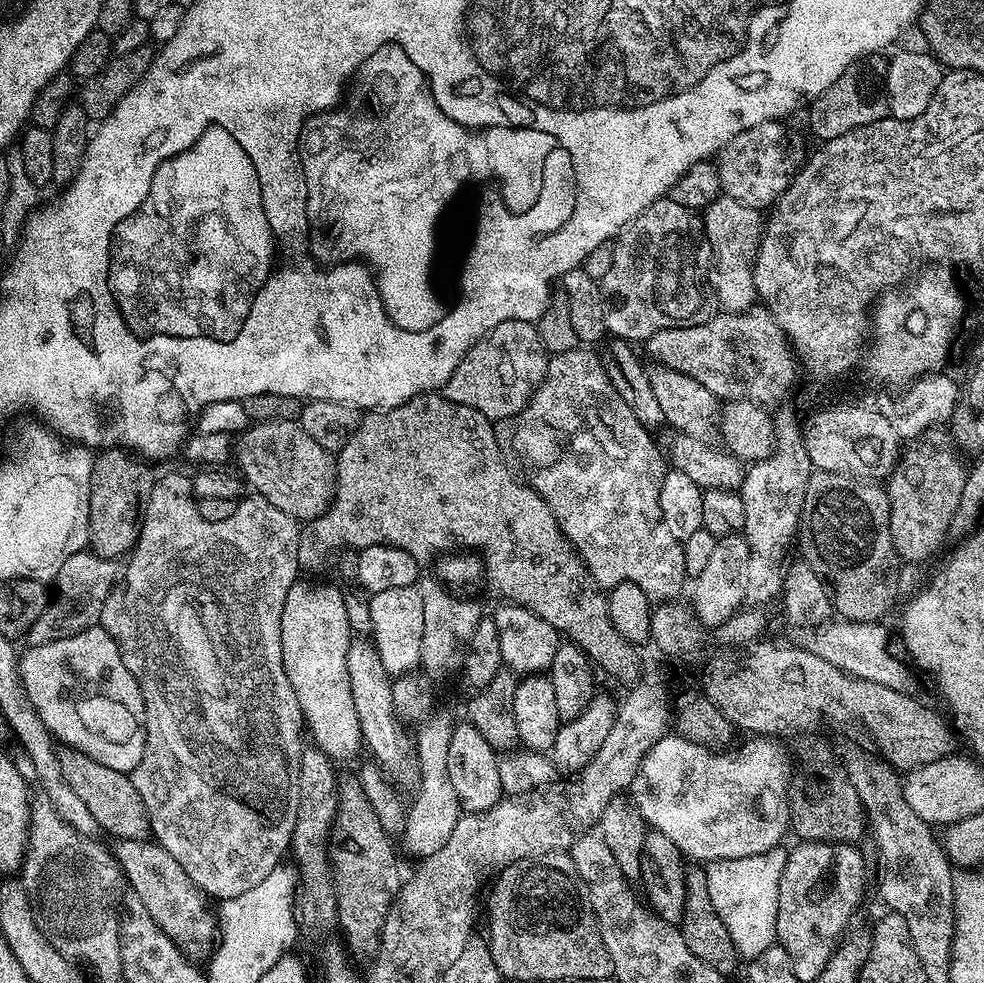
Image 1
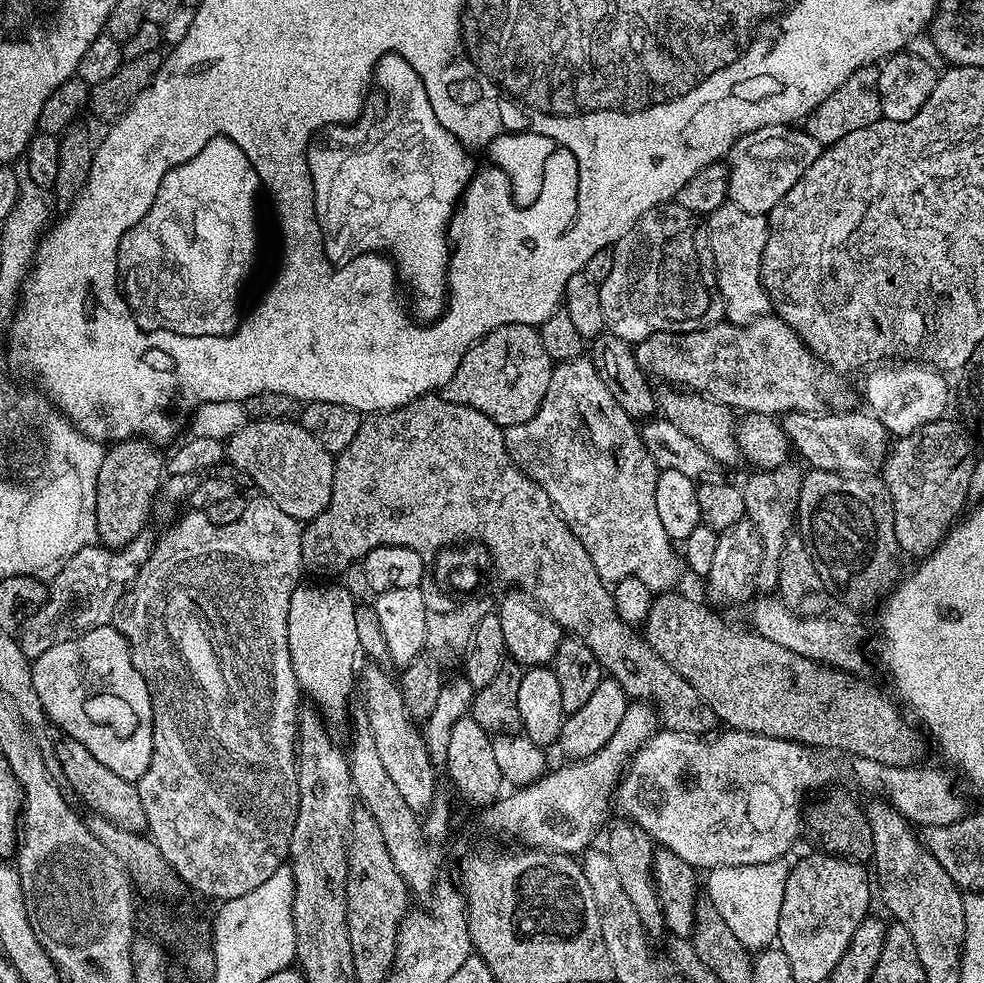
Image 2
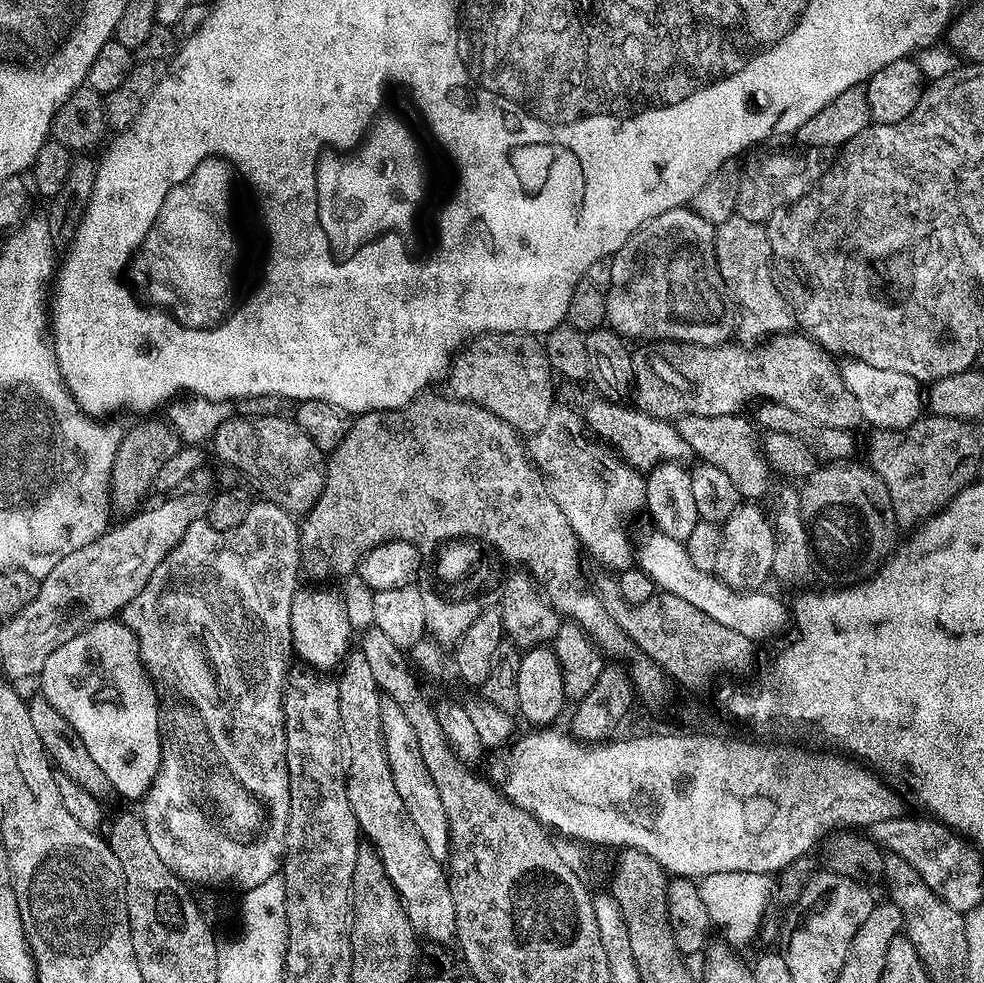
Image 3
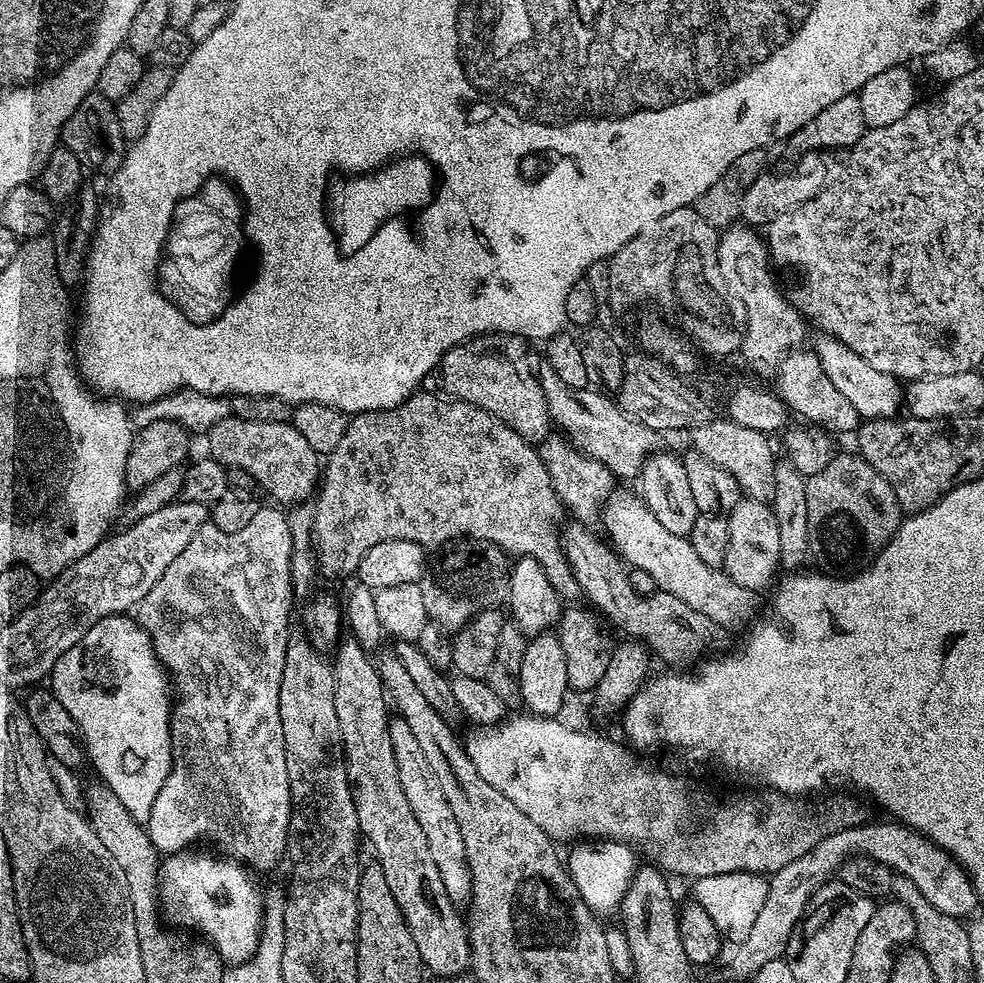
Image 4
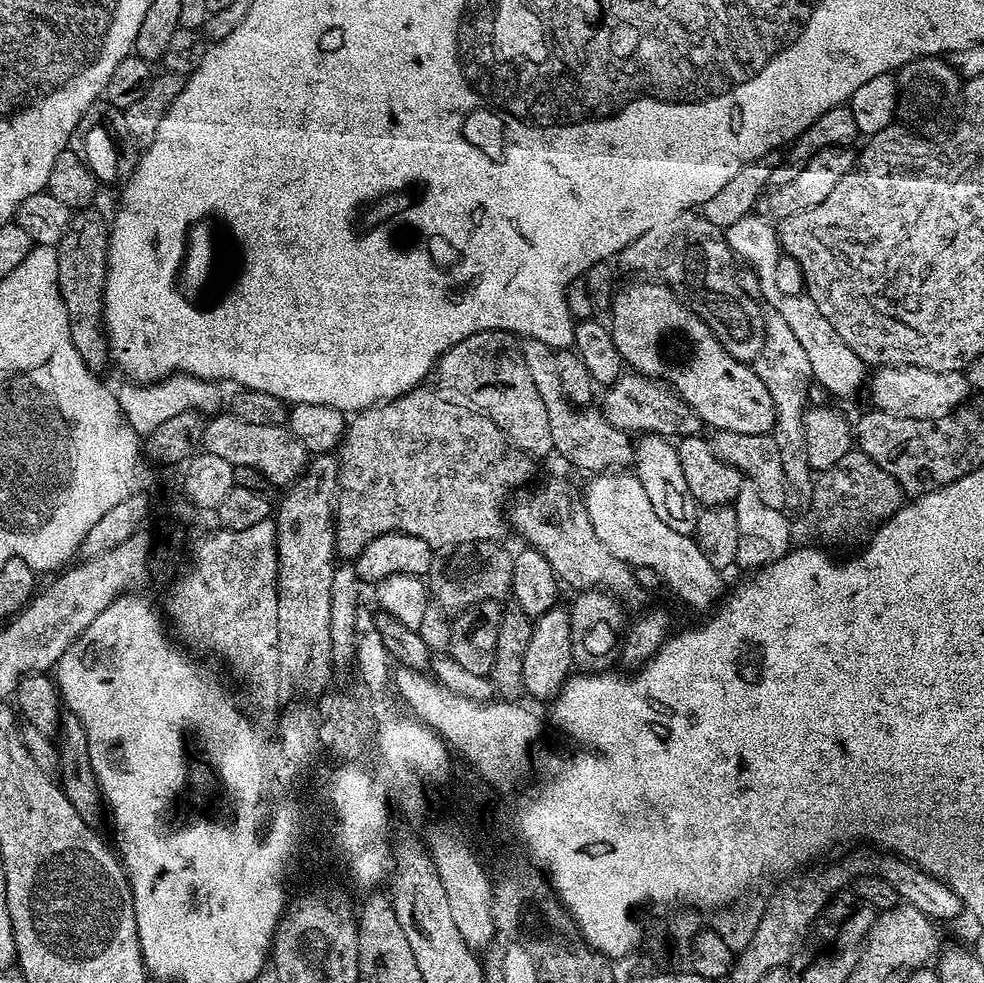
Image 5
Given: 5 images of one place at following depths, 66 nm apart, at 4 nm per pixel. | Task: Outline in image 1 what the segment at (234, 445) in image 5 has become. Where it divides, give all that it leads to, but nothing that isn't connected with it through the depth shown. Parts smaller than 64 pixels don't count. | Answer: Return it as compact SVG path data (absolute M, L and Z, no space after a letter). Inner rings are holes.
M300 423L252 424L239 440L234 460L240 463L239 475L255 495L265 496L297 522L313 520L328 510L336 490L336 462L333 453L318 446Z

